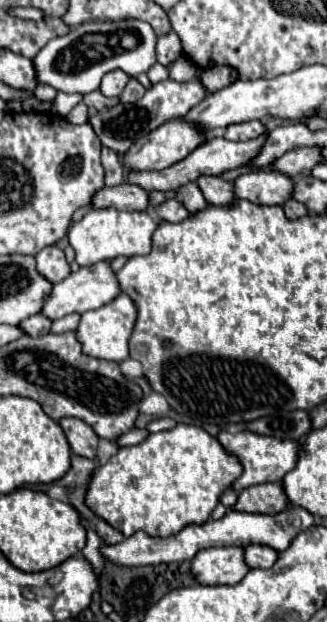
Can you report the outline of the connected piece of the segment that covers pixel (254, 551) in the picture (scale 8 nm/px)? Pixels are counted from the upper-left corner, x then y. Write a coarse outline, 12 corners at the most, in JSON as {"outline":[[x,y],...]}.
{"outline":[[257,544],[243,548],[249,568],[271,568],[277,560],[273,548]]}

